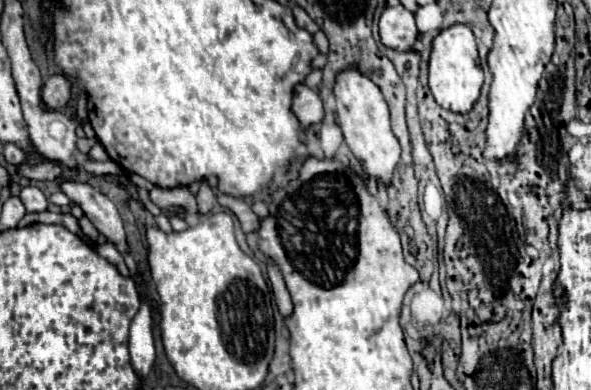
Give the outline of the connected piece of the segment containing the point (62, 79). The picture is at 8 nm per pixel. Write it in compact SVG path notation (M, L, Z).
M63 74L49 76L49 80L43 86L43 102L47 108L57 110L63 108L71 98L71 82Z

